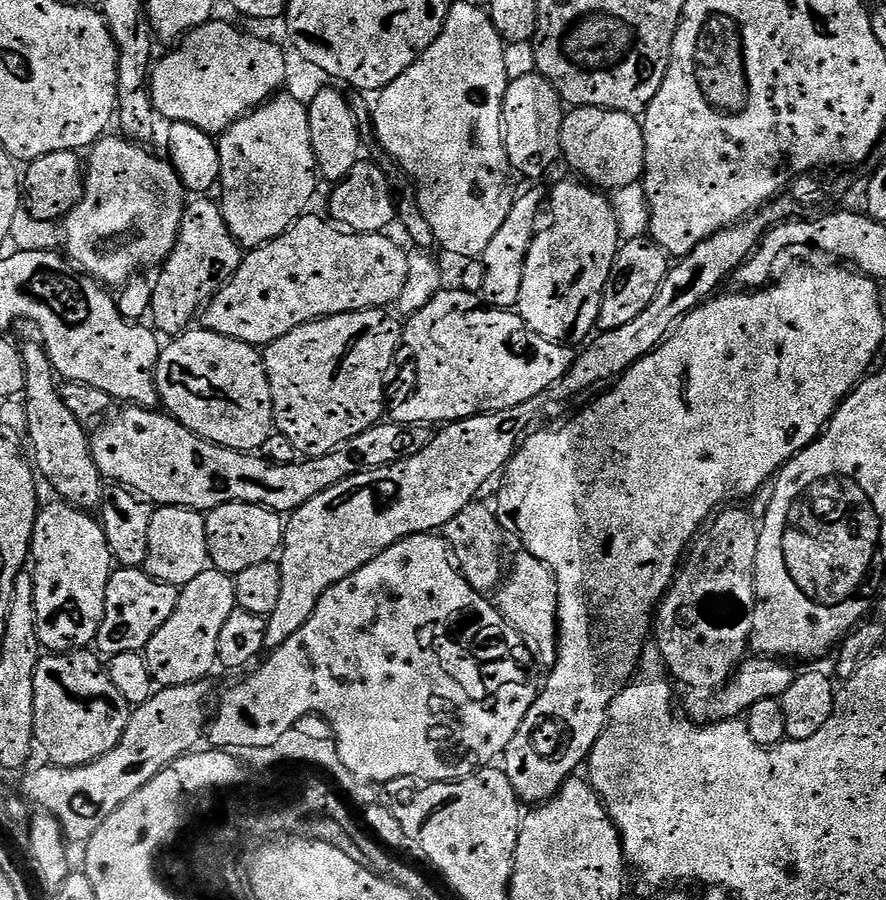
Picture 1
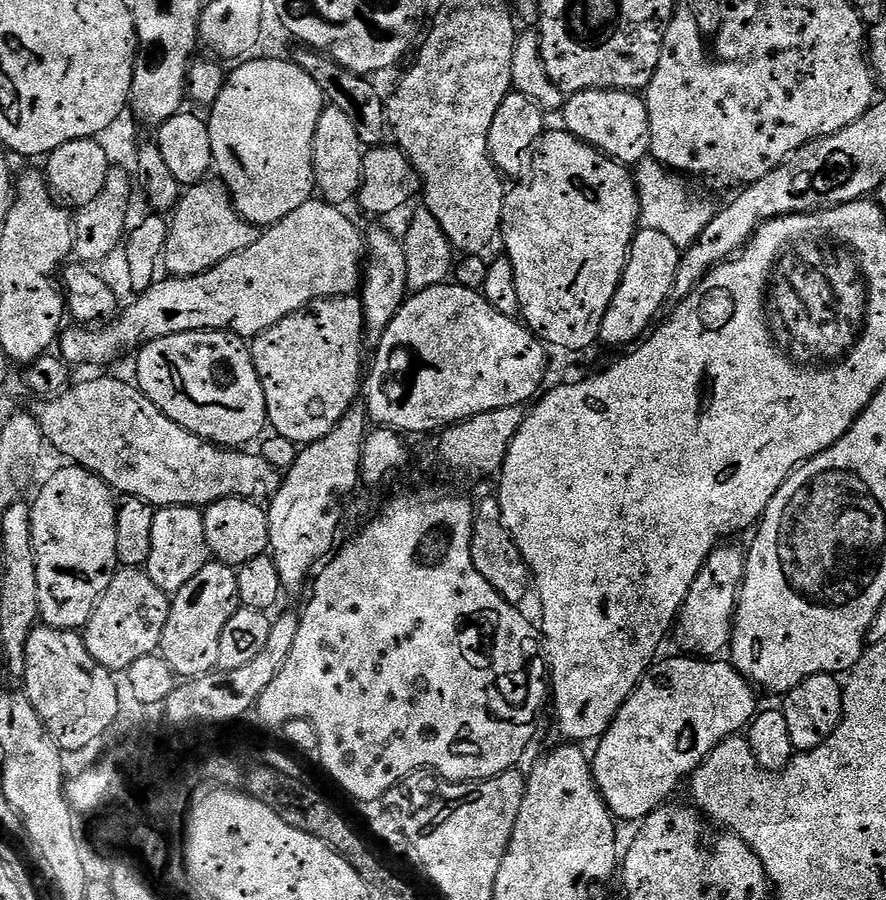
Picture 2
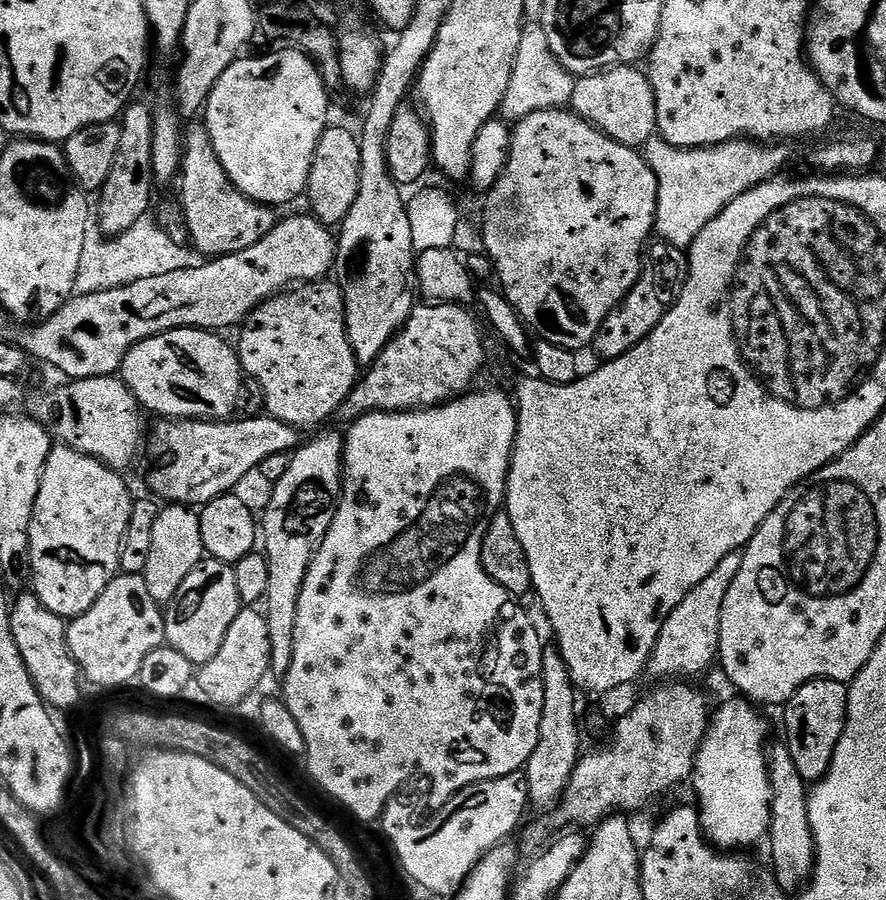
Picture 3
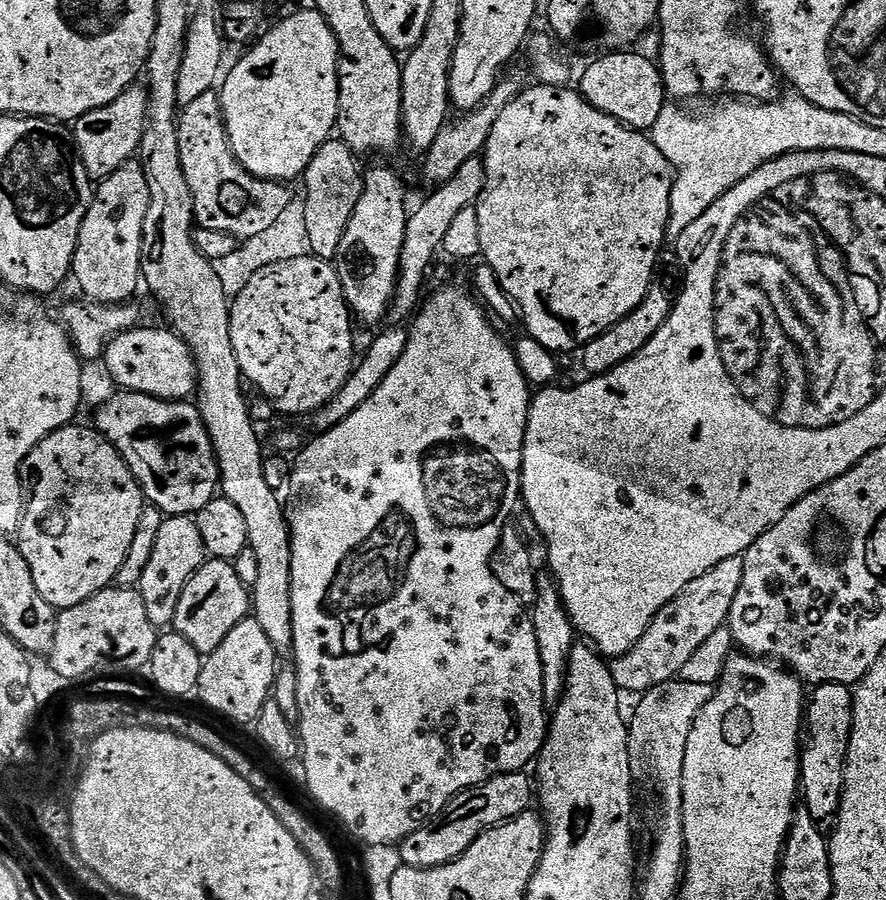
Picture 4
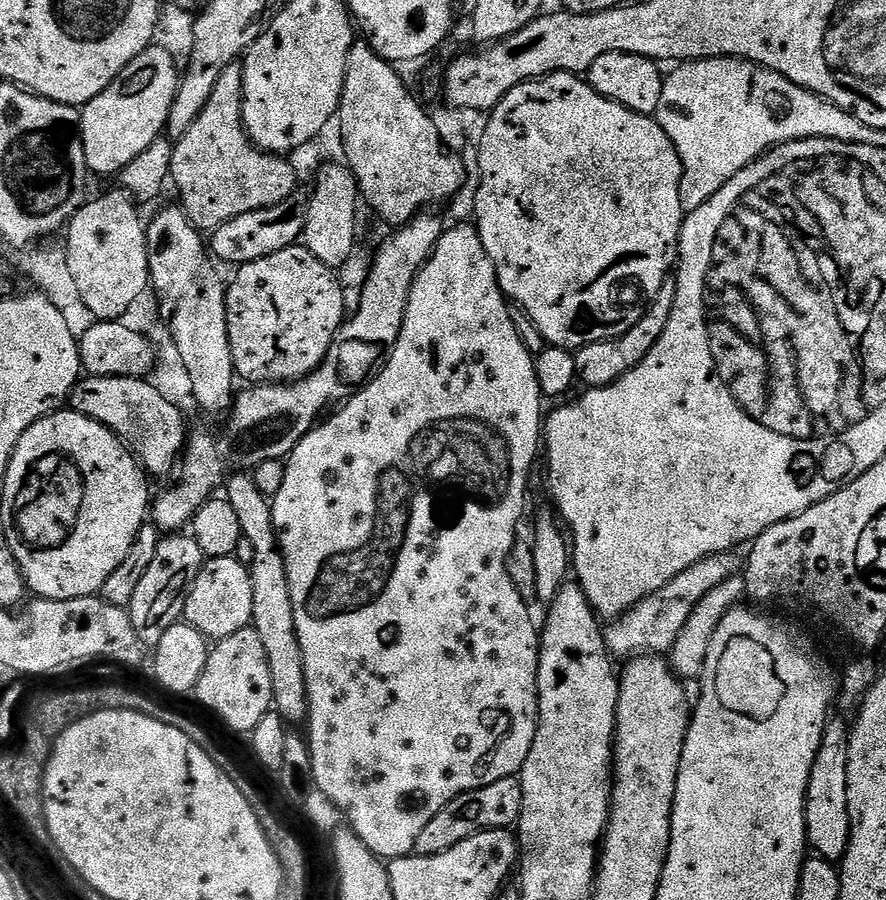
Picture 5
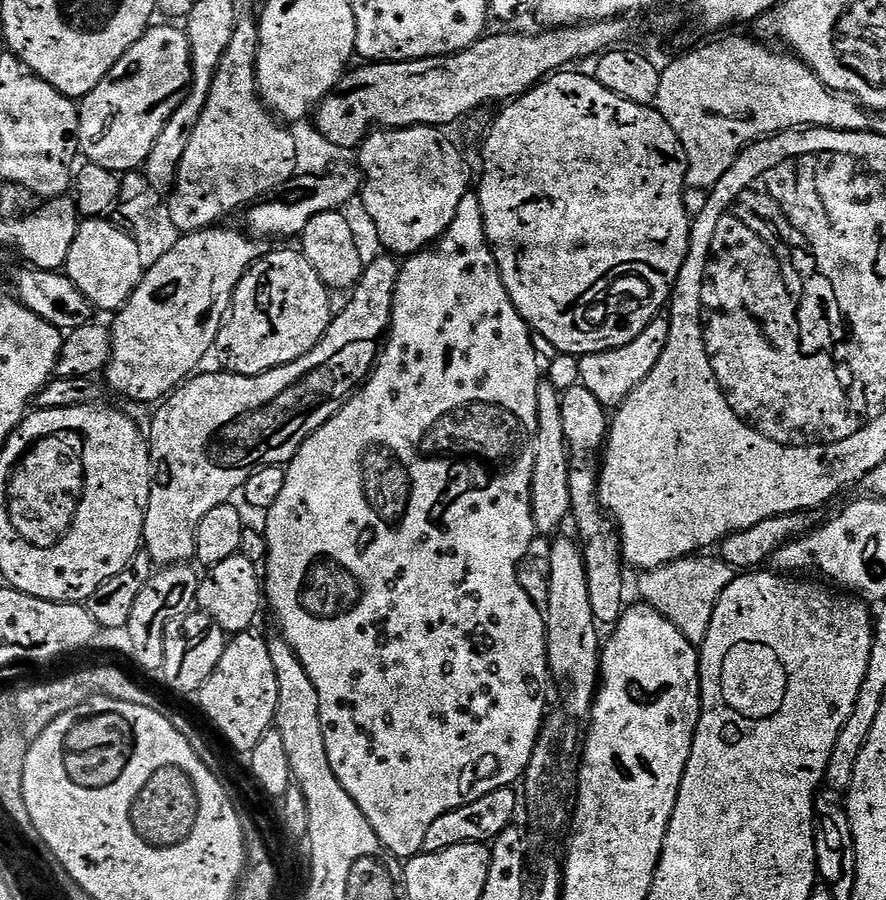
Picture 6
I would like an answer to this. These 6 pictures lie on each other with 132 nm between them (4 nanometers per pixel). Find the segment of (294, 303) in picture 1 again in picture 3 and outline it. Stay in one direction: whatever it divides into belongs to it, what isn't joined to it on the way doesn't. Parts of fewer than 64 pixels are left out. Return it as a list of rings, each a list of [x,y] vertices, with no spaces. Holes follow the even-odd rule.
[[[311,214],[292,216],[289,220],[281,219],[270,230],[270,234],[266,234],[266,238],[254,246],[229,256],[215,257],[201,268],[175,270],[174,273],[162,274],[160,277],[144,277],[133,284],[105,292],[73,295],[52,316],[31,326],[20,326],[15,339],[33,361],[41,360],[57,368],[69,381],[115,376],[130,349],[146,338],[175,328],[235,329],[243,325],[259,304],[266,303],[273,296],[305,282],[325,279],[329,275],[328,271],[333,271],[336,262],[336,242],[333,229]]]

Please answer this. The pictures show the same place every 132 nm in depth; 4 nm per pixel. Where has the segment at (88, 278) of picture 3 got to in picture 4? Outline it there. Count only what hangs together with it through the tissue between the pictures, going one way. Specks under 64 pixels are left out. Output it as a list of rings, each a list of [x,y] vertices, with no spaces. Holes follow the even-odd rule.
[[[294,196],[287,204],[285,211],[281,213],[277,221],[267,230],[262,230],[261,234],[239,243],[234,251],[228,252],[222,258],[212,261],[214,272],[219,281],[222,282],[222,288],[230,298],[235,298],[238,293],[246,288],[250,278],[258,270],[264,269],[274,262],[290,261],[291,258],[300,258],[311,255],[310,238],[306,231],[306,210],[301,197]]]

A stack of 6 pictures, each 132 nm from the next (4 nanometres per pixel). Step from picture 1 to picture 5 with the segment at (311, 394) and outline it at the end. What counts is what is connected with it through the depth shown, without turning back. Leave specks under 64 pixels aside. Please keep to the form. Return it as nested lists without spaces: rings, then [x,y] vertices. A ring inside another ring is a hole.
[[[303,246],[278,250],[266,258],[258,258],[235,269],[236,277],[227,285],[228,333],[236,375],[253,385],[291,384],[308,376],[328,356],[337,330],[346,319],[344,292],[335,280],[333,269],[318,262],[314,254]]]

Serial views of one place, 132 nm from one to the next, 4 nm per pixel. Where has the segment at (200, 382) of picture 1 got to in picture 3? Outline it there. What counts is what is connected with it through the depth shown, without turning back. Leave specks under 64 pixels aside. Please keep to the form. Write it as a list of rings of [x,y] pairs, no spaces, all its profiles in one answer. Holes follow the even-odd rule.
[[[175,328],[138,342],[126,354],[119,370],[124,385],[134,394],[145,413],[157,412],[157,417],[174,420],[230,420],[237,415],[240,387],[246,373],[240,366],[240,354],[223,340],[223,335],[203,328]]]

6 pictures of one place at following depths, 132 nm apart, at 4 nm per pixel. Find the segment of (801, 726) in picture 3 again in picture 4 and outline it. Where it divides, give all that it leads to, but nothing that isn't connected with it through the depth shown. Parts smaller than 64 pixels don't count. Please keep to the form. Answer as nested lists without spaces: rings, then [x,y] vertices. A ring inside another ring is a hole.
[[[818,684],[811,689],[806,700],[800,733],[800,792],[803,808],[821,826],[831,825],[840,813],[844,771],[854,722],[852,693],[853,689],[846,684]]]

